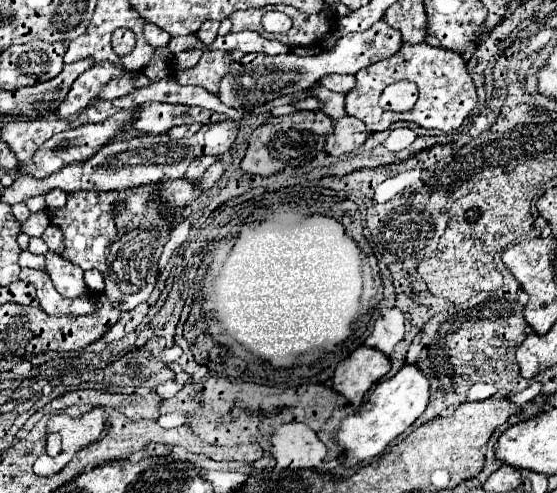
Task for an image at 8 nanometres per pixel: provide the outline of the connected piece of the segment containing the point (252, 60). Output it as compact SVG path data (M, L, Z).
M377 21L371 29L363 33L349 33L341 37L335 43L335 47L317 55L299 57L295 53L285 53L285 55L249 53L249 55L243 55L239 61L235 61L231 71L221 79L219 99L221 103L237 111L253 111L261 107L263 103L273 101L275 97L293 95L293 93L311 89L325 75L333 75L333 73L355 75L359 69L369 67L375 61L389 59L393 53L399 51L399 47L401 47L401 33L389 27L385 21Z

